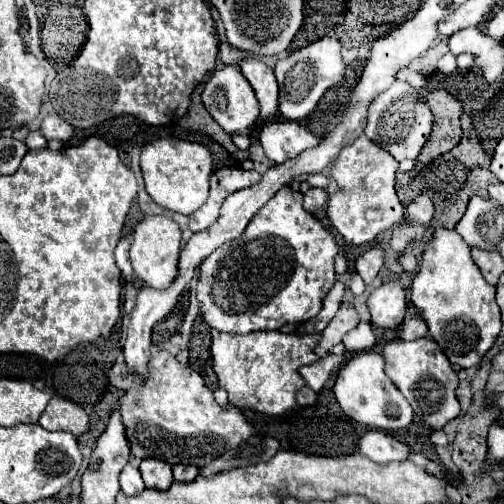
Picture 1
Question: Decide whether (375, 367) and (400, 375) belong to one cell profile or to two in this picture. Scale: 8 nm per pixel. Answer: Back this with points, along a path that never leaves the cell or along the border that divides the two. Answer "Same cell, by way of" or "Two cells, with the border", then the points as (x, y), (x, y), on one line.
Two cells, with the border (381, 353), (385, 358), (385, 373), (413, 408), (415, 421)

